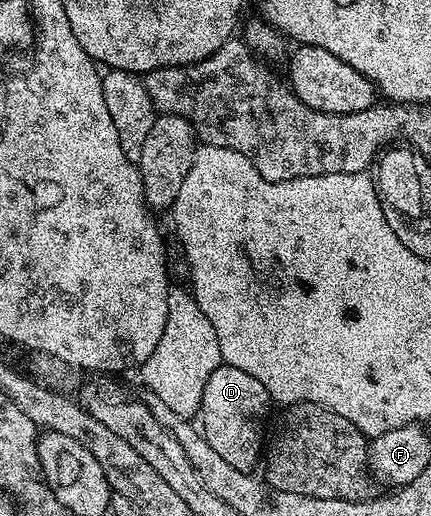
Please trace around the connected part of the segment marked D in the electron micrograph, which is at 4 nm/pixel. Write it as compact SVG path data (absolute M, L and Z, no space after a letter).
M222 362L211 374L211 378L207 378L207 386L203 390L203 402L199 413L199 428L205 433L207 442L211 442L213 449L230 466L235 466L235 470L240 472L252 473L253 467L256 464L258 467L263 456L263 441L267 436L265 419L269 416L269 407L271 407L271 401L267 390L263 390L263 382L251 378L251 374L245 373L244 370L235 370L235 366Z

